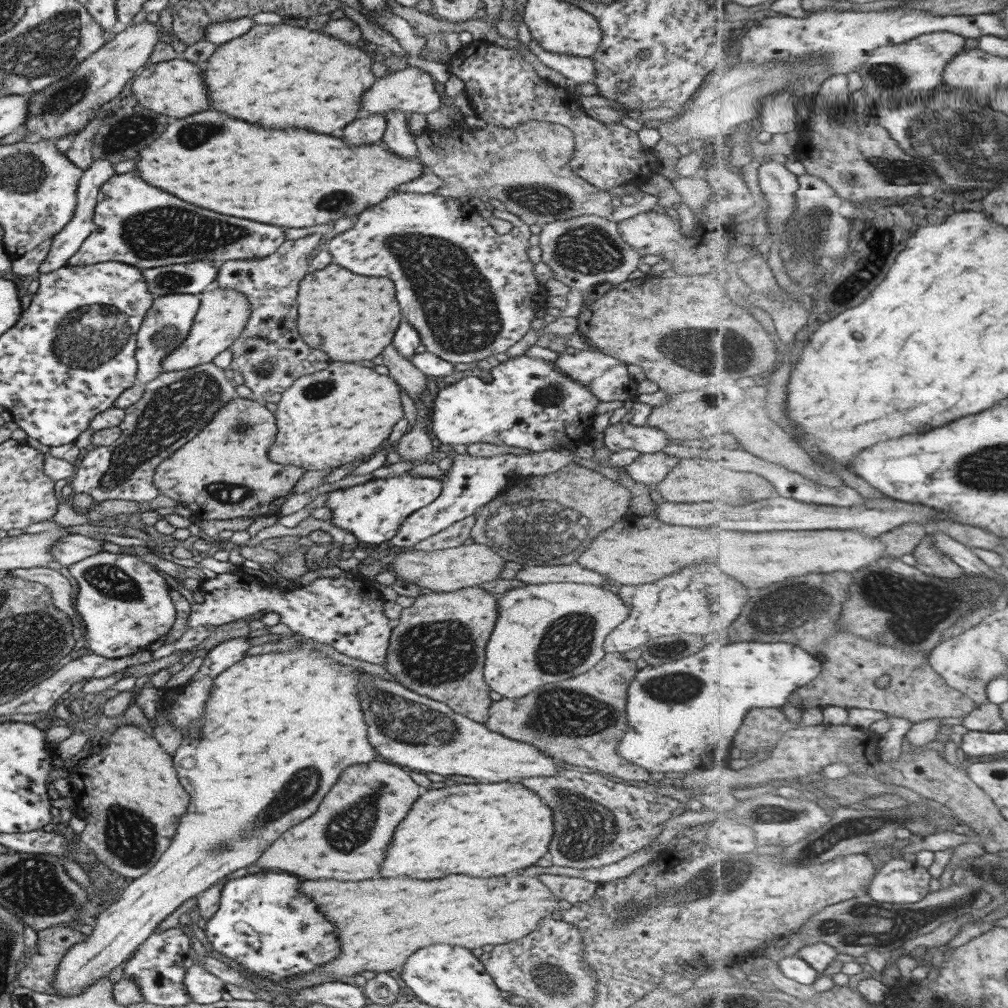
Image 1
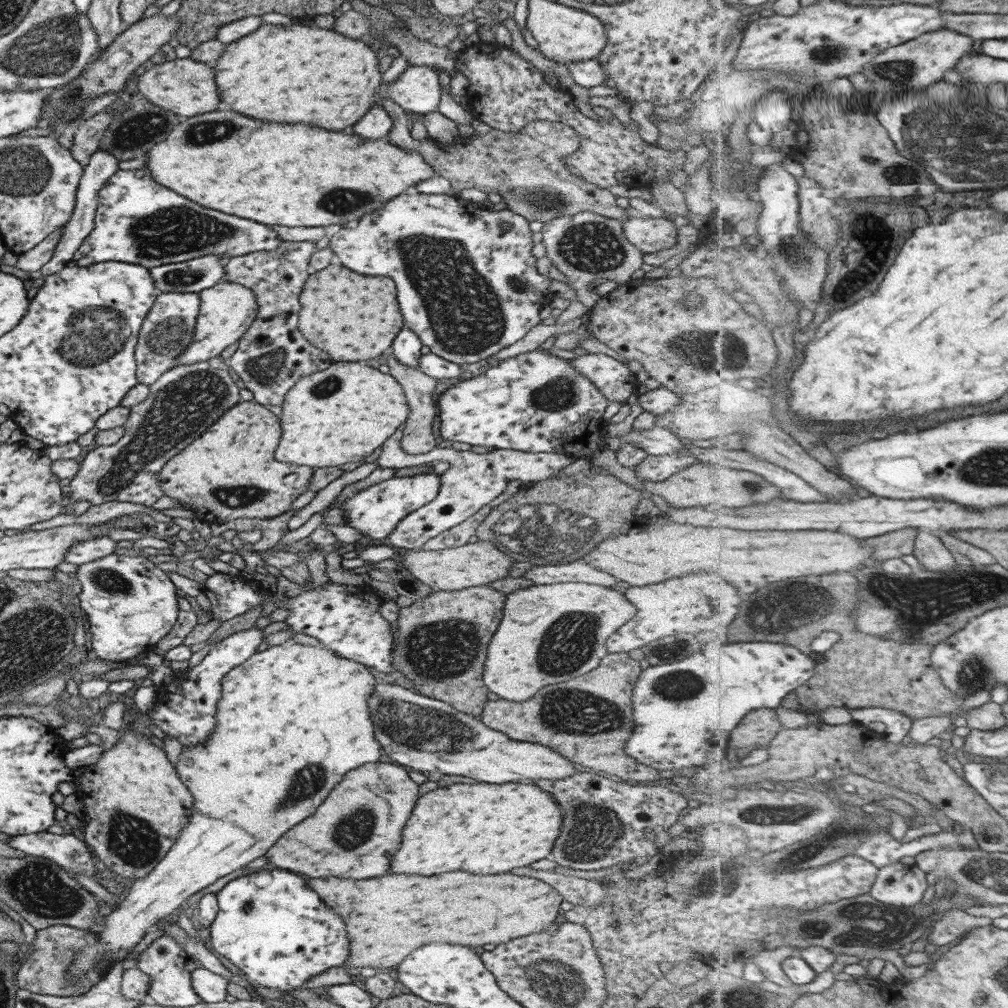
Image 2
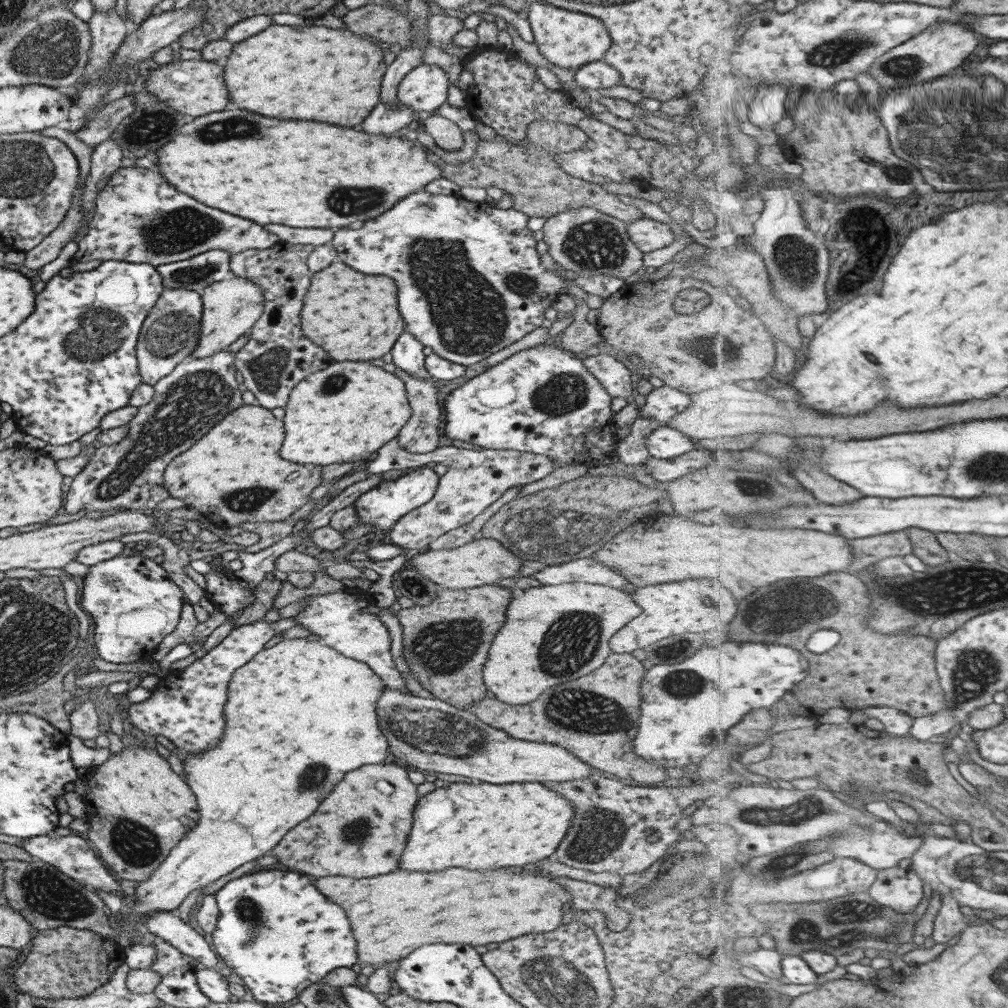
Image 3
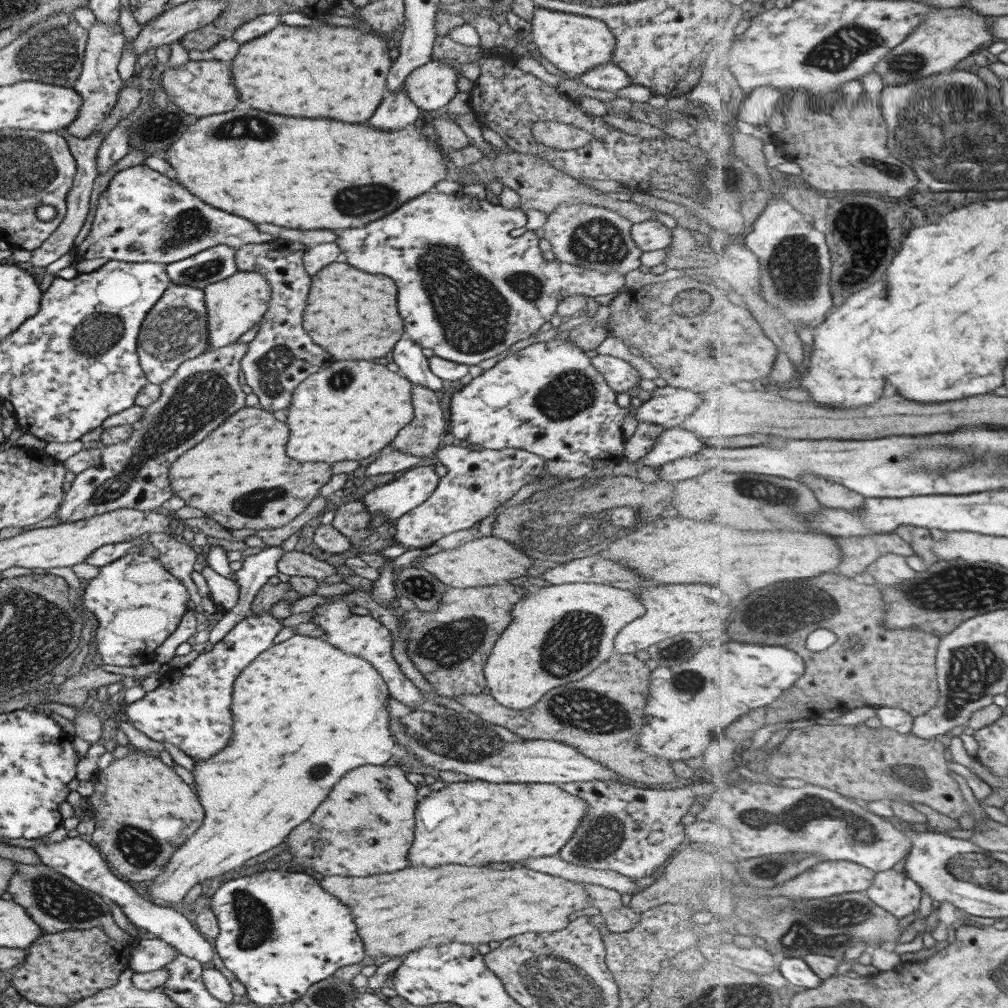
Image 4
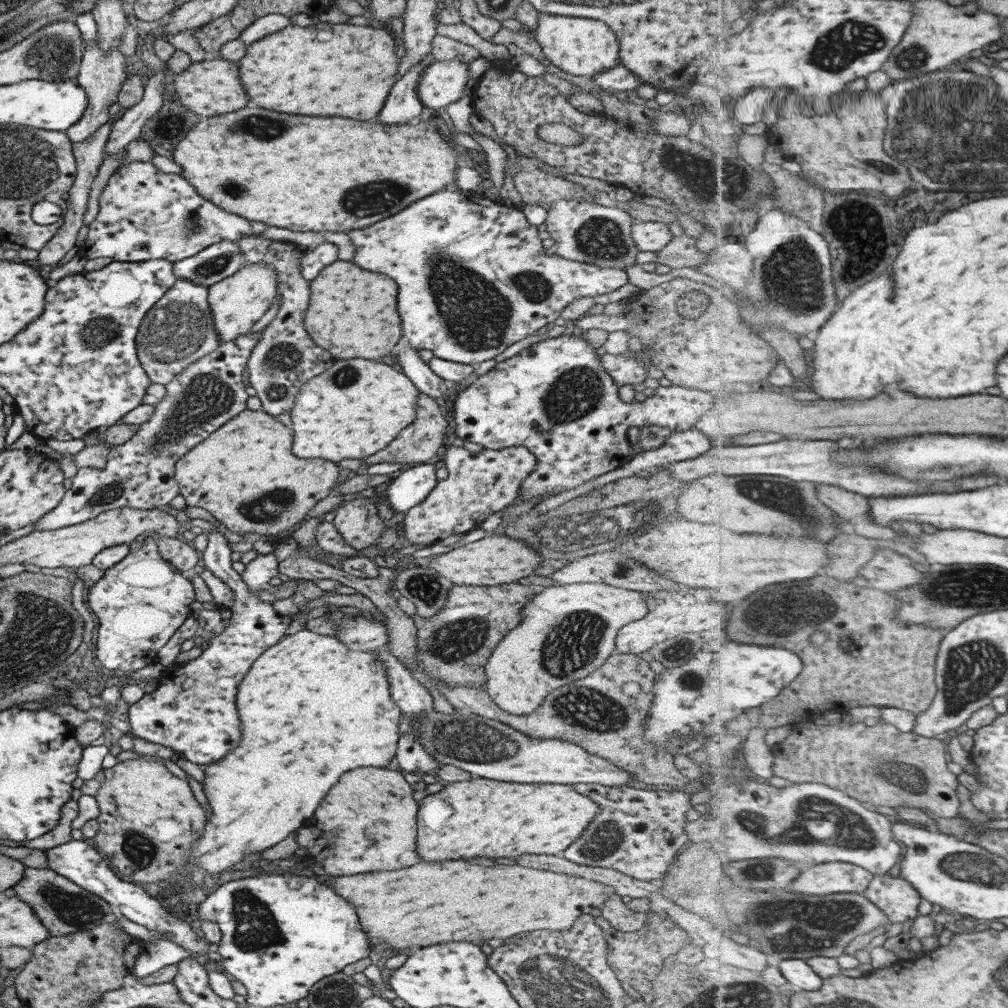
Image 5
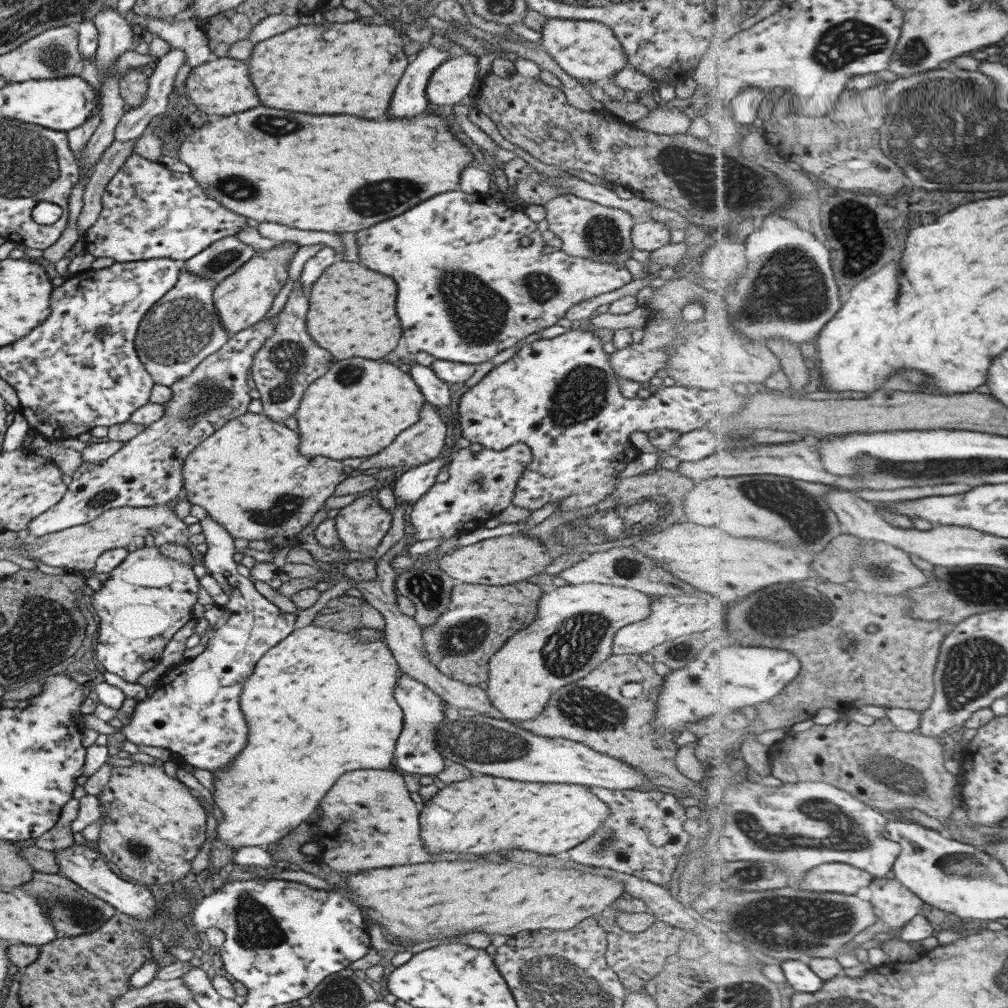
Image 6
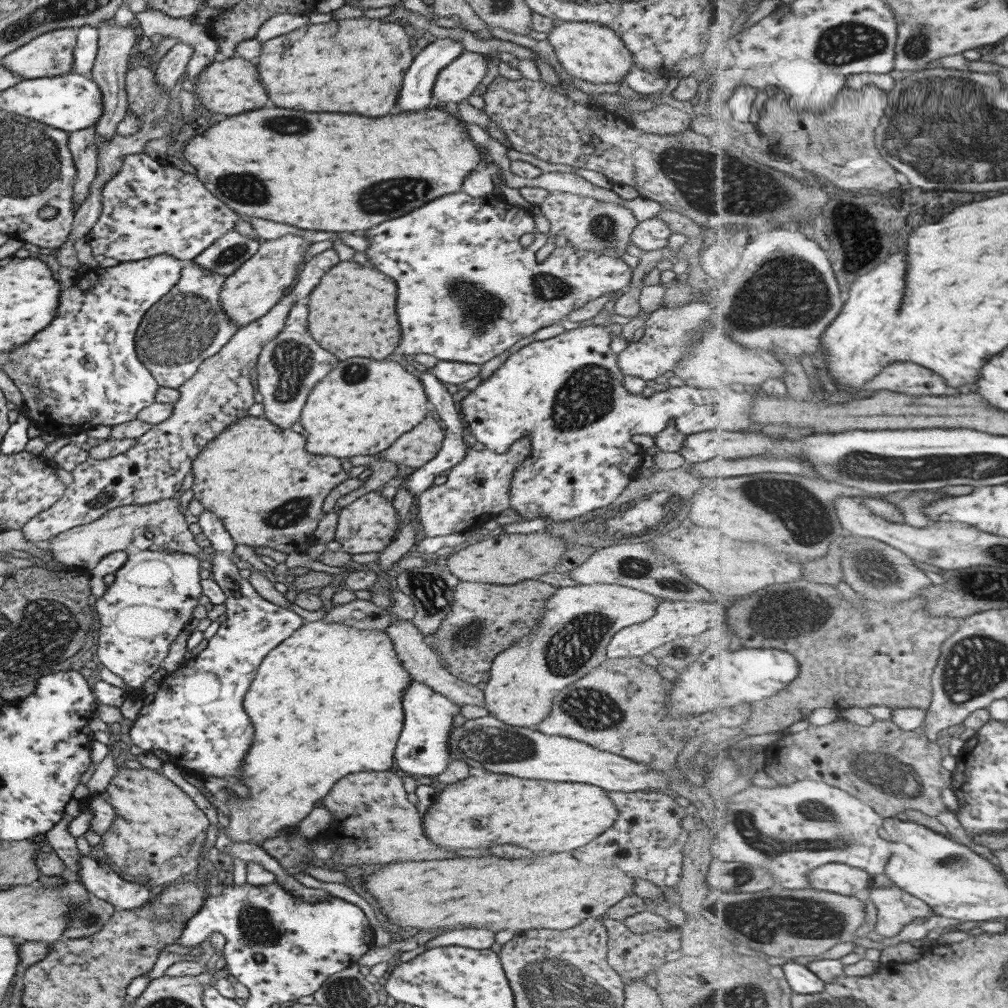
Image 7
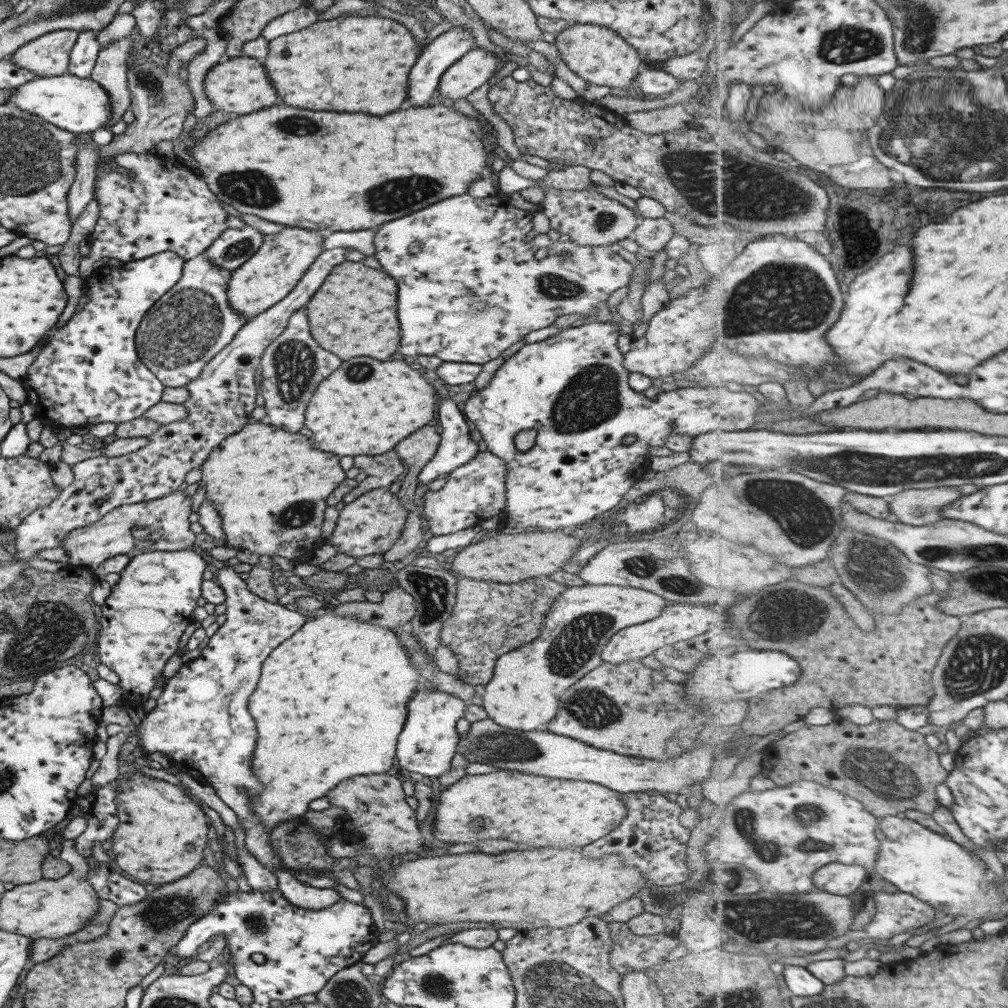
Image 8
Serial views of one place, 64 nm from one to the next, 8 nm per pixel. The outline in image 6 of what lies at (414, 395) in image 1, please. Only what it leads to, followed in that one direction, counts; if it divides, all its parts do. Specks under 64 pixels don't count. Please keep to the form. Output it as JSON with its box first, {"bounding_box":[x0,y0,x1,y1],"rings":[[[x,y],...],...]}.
{"bounding_box":[354,401,448,474],"rings":[[[427,401],[422,405],[419,415],[419,421],[410,426],[408,430],[404,430],[400,436],[396,436],[396,440],[394,440],[388,448],[380,450],[380,452],[377,452],[372,456],[363,457],[362,463],[355,470],[354,474],[362,473],[370,468],[381,468],[382,466],[407,466],[411,468],[434,461],[440,454],[440,450],[444,448],[444,444],[446,444],[448,423],[442,416],[442,413],[440,413],[434,405]]]}

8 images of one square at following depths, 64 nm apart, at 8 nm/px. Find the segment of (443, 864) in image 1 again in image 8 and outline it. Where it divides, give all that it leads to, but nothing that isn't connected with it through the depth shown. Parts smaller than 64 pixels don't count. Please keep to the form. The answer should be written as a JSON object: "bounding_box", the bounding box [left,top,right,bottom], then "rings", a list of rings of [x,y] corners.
{"bounding_box":[432,769,628,848],"rings":[[[496,769],[482,775],[467,775],[455,784],[447,787],[440,794],[440,804],[434,808],[434,825],[432,826],[435,842],[452,844],[474,844],[476,840],[488,838],[506,838],[512,842],[526,844],[530,848],[562,848],[562,846],[586,846],[588,842],[608,834],[616,828],[628,814],[622,803],[622,793],[605,786],[583,781],[560,781],[526,775],[516,771]]]}

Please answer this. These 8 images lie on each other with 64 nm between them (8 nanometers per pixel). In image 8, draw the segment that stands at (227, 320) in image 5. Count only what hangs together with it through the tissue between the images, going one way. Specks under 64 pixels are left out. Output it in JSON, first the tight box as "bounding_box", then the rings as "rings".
{"bounding_box":[228,226,326,321],"rings":[[[287,226],[278,234],[267,234],[256,253],[243,266],[232,271],[228,282],[228,303],[246,321],[262,314],[280,300],[284,300],[302,276],[308,272],[312,262],[322,254],[322,242],[326,237],[308,228]]]}

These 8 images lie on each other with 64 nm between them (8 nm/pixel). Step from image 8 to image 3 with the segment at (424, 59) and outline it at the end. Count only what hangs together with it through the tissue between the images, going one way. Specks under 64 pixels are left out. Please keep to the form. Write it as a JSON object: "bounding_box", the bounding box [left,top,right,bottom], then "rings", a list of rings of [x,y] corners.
{"bounding_box":[362,104,414,134],"rings":[[[378,104],[368,118],[362,122],[362,130],[368,134],[397,134],[407,131],[408,124],[412,122],[414,110],[406,105],[397,104],[397,106],[386,106]]]}

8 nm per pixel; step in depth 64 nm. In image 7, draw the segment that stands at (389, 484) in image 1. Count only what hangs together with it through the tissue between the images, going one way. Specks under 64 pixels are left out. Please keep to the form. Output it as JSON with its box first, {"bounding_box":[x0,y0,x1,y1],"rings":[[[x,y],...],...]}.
{"bounding_box":[405,370,470,498],"rings":[[[430,370],[420,372],[420,382],[424,384],[424,390],[426,390],[426,395],[428,395],[428,401],[430,401],[430,406],[435,410],[435,413],[438,414],[440,422],[444,423],[445,430],[445,439],[442,445],[442,448],[438,451],[438,454],[430,461],[421,466],[420,468],[414,469],[411,473],[405,478],[405,487],[413,494],[416,498],[421,492],[424,492],[426,489],[429,489],[434,482],[436,476],[444,474],[445,470],[449,470],[455,464],[458,464],[463,459],[463,456],[466,454],[466,451],[470,447],[464,445],[464,439],[462,431],[466,428],[466,425],[462,423],[460,419],[460,414],[456,410],[456,404],[454,404],[454,398],[450,395],[450,392],[444,386],[444,383],[441,380],[438,380]]]}

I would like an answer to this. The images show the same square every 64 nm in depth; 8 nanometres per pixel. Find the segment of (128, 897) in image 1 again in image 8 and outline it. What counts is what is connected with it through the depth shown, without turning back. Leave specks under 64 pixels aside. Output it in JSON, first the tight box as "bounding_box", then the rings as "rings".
{"bounding_box":[248,609,421,830],"rings":[[[323,609],[315,613],[313,619],[306,620],[302,628],[290,638],[281,642],[262,663],[259,681],[248,701],[248,710],[252,718],[256,720],[256,728],[258,728],[256,750],[252,756],[252,773],[258,776],[260,783],[264,783],[263,792],[260,791],[256,795],[256,800],[250,804],[250,809],[263,822],[265,829],[271,830],[287,820],[304,818],[305,813],[309,810],[308,805],[313,800],[326,797],[330,790],[348,778],[396,771],[397,742],[406,722],[407,702],[421,683],[418,671],[409,661],[409,652],[400,644],[393,629],[360,622],[355,616],[339,616],[333,610]]]}

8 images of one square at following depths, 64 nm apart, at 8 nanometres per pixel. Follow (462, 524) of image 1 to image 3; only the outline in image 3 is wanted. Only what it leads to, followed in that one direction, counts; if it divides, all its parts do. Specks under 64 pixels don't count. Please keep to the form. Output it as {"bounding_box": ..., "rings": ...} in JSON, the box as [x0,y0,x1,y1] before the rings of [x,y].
{"bounding_box":[426,486,522,550],"rings":[[[512,486],[512,488],[508,488],[496,502],[490,504],[488,508],[484,509],[484,512],[478,514],[478,516],[473,518],[468,524],[459,526],[456,530],[450,530],[450,532],[446,532],[446,534],[442,534],[438,539],[427,544],[426,548],[428,550],[444,550],[458,548],[467,542],[472,542],[474,536],[478,535],[481,532],[482,527],[485,526],[485,522],[488,521],[504,504],[515,499],[521,489],[522,486]]]}

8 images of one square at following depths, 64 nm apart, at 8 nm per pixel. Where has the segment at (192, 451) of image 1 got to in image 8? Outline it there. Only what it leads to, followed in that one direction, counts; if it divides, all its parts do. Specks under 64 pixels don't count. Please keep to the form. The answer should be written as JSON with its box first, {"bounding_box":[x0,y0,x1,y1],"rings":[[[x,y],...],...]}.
{"bounding_box":[197,420,347,563],"rings":[[[252,420],[210,451],[207,460],[199,466],[202,478],[197,483],[199,488],[206,488],[205,500],[211,500],[219,513],[228,545],[257,552],[260,556],[280,555],[305,563],[314,550],[326,542],[321,528],[327,509],[326,498],[347,477],[340,466],[340,457],[314,450],[312,442],[313,439],[299,432],[286,432],[268,421]]]}

